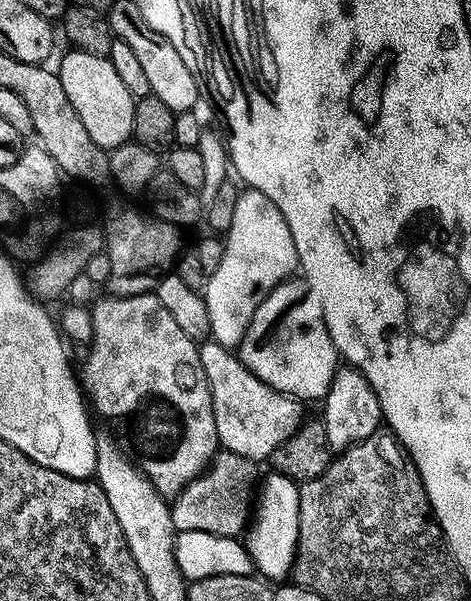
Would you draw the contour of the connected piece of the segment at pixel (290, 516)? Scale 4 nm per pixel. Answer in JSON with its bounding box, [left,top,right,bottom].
[246,473,300,582]

